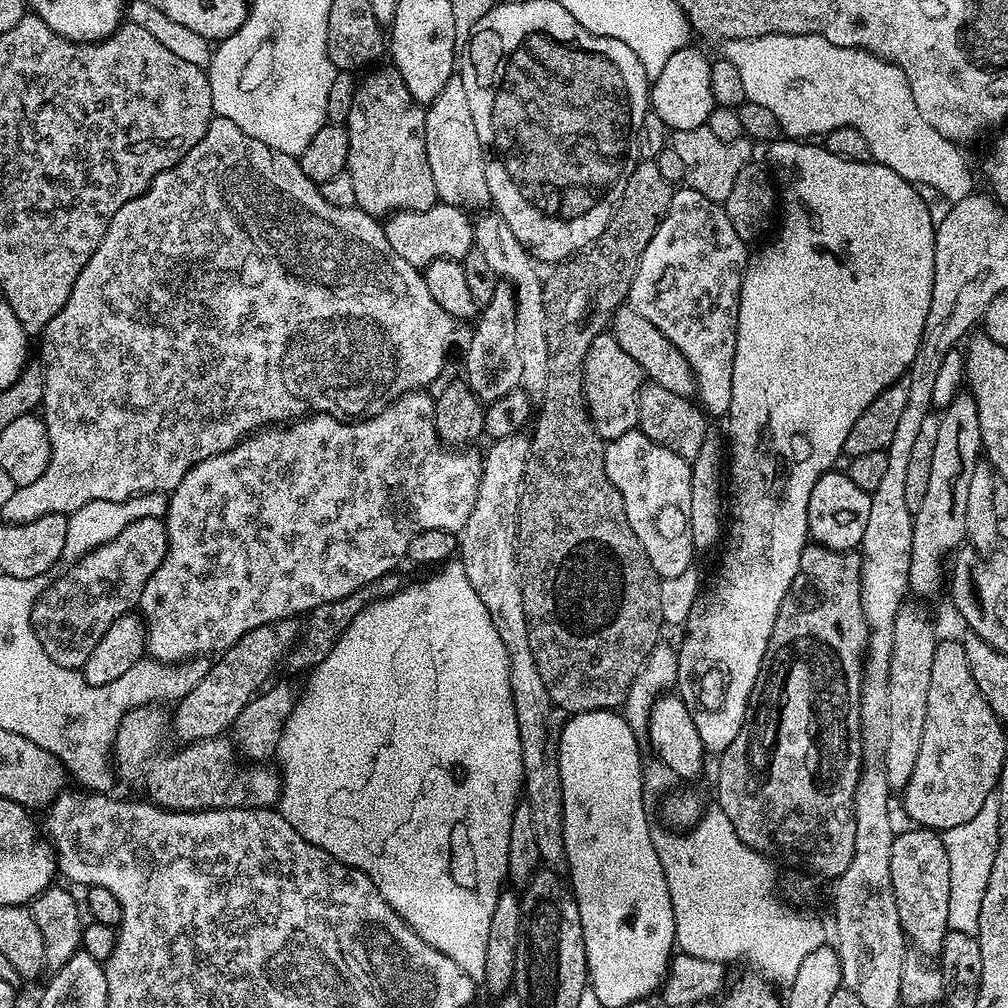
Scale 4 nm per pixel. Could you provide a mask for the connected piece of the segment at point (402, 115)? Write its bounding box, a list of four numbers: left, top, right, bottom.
[346,67,438,218]

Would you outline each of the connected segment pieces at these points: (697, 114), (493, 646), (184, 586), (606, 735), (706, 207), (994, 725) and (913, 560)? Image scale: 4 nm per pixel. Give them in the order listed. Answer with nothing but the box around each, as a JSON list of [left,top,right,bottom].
[[650,46,713,132],[274,562,524,982],[138,390,482,664],[558,711,676,1006],[627,186,750,417],[902,639,1005,830],[909,394,982,596]]

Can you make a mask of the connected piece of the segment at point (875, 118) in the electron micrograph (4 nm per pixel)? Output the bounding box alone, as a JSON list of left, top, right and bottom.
[723,34,973,202]

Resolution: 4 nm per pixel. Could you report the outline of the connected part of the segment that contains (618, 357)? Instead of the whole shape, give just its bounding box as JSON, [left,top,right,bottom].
[584,331,646,440]

